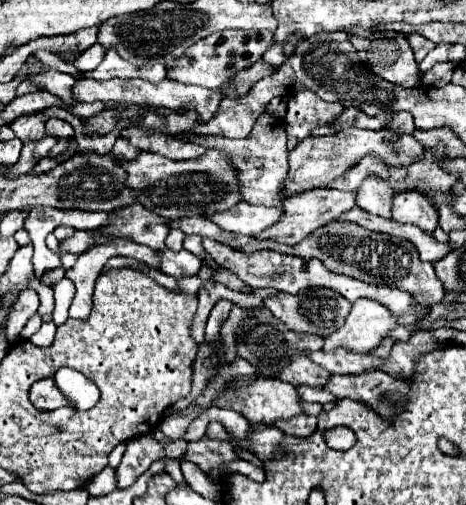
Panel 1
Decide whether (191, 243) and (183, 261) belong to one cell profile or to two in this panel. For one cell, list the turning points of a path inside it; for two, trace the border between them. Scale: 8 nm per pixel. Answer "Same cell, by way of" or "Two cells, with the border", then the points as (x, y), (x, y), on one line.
Two cells, with the border (184, 248), (187, 251), (190, 251), (191, 253), (197, 255), (197, 257), (200, 257), (203, 261)

